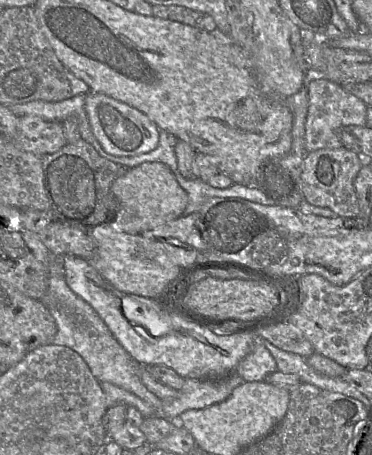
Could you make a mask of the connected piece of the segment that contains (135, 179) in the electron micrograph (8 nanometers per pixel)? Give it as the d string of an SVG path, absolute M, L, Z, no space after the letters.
M144 162L129 168L111 187L118 201L118 208L110 221L114 230L129 234L141 234L155 229L183 215L188 204L186 191L178 184L169 167L161 162Z

